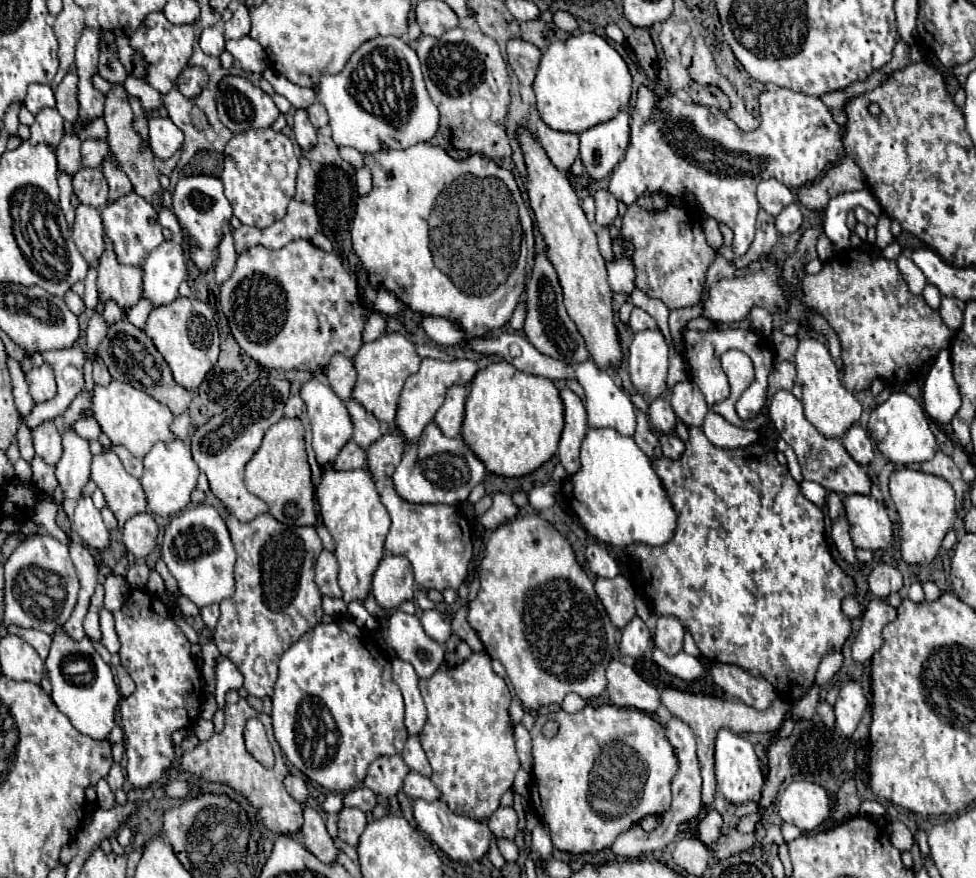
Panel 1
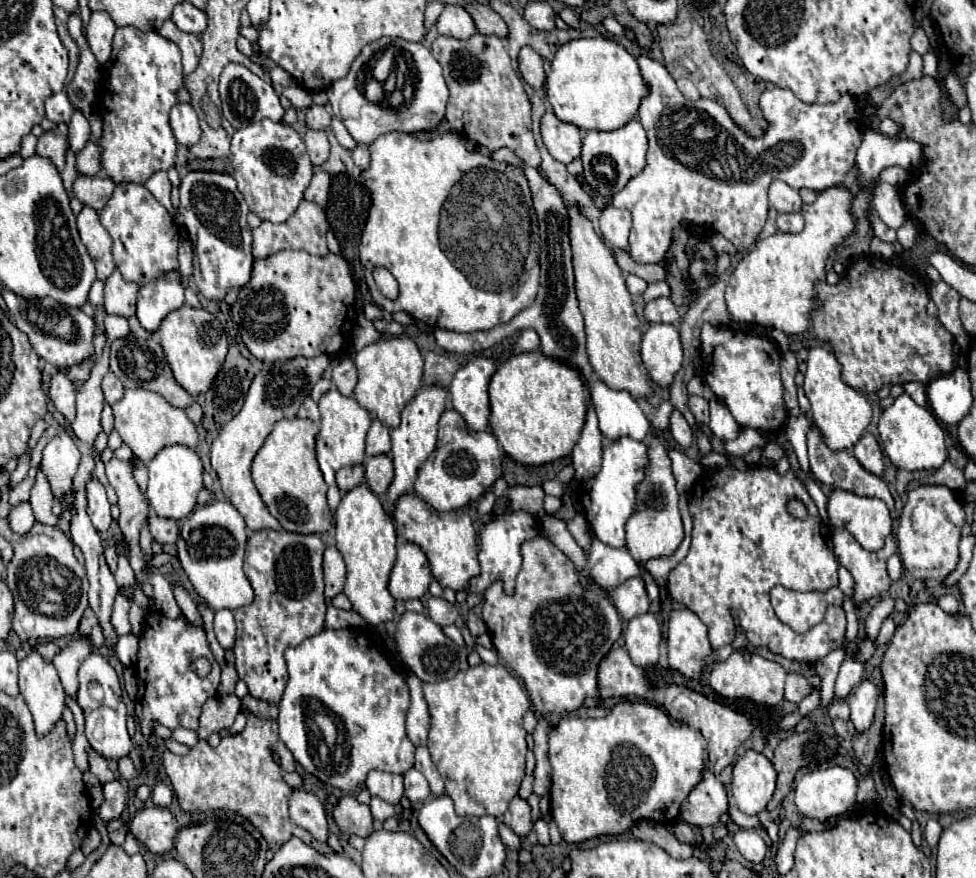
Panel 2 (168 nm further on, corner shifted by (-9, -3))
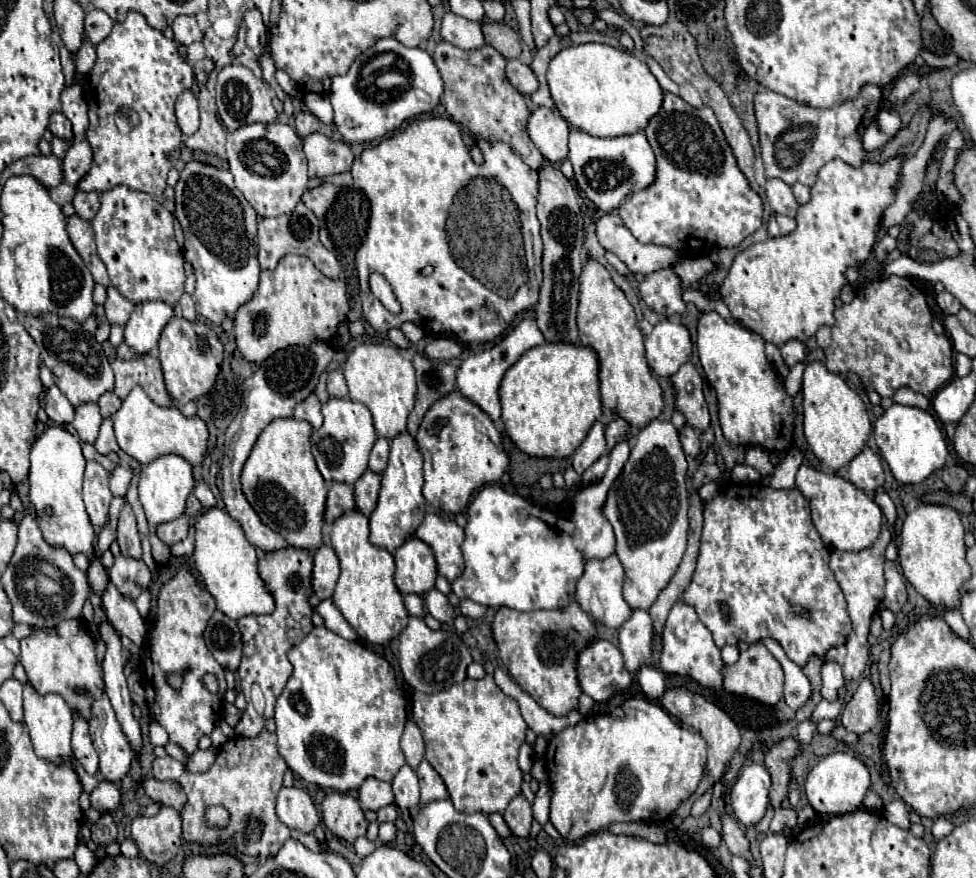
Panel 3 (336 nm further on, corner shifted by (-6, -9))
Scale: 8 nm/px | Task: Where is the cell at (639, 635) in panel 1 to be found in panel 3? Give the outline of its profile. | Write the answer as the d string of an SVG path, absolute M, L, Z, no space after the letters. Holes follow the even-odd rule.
M634 610L630 618L620 628L620 652L624 654L624 664L628 672L638 672L652 658L652 620L646 610Z

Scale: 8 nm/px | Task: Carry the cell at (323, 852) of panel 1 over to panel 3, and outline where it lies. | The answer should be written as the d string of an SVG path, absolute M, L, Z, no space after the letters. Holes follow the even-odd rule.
M294 786L282 788L278 792L276 814L288 828L308 832L308 834L314 832L314 828L320 824L318 810L312 798L308 796L308 792L302 788L294 788Z

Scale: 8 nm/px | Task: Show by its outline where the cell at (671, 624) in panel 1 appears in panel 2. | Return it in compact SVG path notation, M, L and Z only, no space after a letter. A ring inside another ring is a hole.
M689 608L671 610L667 622L667 658L669 668L689 676L701 678L703 660L713 652L707 626Z

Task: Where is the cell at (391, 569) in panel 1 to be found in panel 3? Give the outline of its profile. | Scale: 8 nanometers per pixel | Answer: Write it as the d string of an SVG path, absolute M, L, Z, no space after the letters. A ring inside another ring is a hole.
M408 538L396 552L396 588L402 594L424 596L434 588L436 562L428 544L418 538Z

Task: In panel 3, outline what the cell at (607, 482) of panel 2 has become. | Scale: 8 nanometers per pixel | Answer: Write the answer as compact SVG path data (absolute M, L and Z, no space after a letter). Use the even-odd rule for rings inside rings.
M622 442L614 448L614 452L610 454L610 464L608 464L604 478L600 482L584 486L577 493L570 518L558 517L528 500L524 500L522 496L504 492L498 486L482 488L468 508L468 524L464 528L466 540L462 544L466 570L458 580L452 582L452 592L460 600L470 598L470 600L476 600L476 604L484 604L484 606L492 606L492 608L508 606L508 608L522 610L522 612L528 612L532 608L534 610L564 608L570 602L570 598L574 594L574 586L576 586L576 582L572 582L572 572L582 570L582 560L584 558L608 558L614 554L614 546L616 546L614 530L612 530L608 518L602 514L602 508L606 504L608 490L612 488L614 480L622 472L628 456L630 456L628 442Z

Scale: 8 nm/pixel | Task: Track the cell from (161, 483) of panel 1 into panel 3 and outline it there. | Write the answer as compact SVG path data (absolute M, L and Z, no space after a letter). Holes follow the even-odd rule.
M166 454L166 456L156 458L148 466L144 466L140 472L138 494L140 494L140 502L144 506L148 524L158 526L158 524L172 522L172 520L180 518L186 510L186 500L192 494L194 486L196 486L196 482L192 476L192 466L182 456Z

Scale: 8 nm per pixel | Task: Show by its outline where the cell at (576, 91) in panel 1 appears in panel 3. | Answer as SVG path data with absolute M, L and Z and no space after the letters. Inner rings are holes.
M578 44L560 50L546 78L562 118L590 136L614 138L644 130L662 104L662 88L648 66L634 54L606 44Z

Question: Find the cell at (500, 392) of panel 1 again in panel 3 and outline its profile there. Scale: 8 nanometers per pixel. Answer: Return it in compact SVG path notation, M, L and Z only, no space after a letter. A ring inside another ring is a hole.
M570 342L530 348L506 370L500 384L500 404L506 436L524 454L534 458L568 458L602 414L596 354Z

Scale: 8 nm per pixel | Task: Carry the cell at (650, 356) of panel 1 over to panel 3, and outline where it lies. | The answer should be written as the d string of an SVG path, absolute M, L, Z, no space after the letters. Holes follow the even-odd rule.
M662 320L644 338L646 360L656 376L670 378L692 352L688 330L676 320Z

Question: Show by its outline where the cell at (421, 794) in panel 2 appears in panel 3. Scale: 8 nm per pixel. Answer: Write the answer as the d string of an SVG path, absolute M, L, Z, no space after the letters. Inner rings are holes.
M404 764L398 770L396 778L392 780L392 790L394 790L394 796L396 796L396 806L400 806L400 808L418 806L418 800L420 800L418 776L408 764Z

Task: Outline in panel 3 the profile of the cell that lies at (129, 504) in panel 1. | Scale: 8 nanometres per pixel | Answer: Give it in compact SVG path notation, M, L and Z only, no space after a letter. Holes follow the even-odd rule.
M124 504L118 516L118 546L120 546L120 552L128 558L134 558L134 560L142 558L140 536L136 530L136 516L130 504Z

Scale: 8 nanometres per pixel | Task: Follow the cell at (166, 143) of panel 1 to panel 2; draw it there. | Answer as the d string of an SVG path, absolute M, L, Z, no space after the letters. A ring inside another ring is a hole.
M179 102L171 108L171 128L175 132L177 142L183 146L193 146L201 138L197 112L187 102Z

